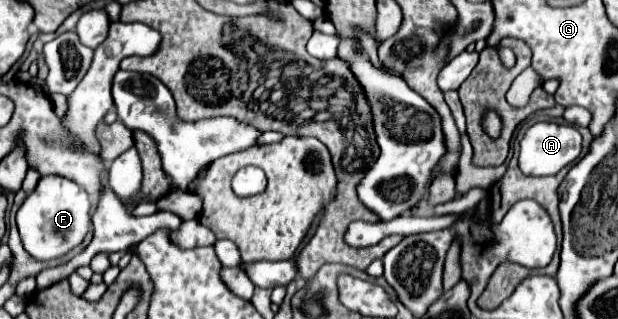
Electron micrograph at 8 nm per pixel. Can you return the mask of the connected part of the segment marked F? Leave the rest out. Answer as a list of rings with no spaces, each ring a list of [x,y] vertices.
[[[44,176],[16,214],[24,248],[38,260],[60,258],[78,246],[90,230],[90,200],[84,188],[60,176]]]

